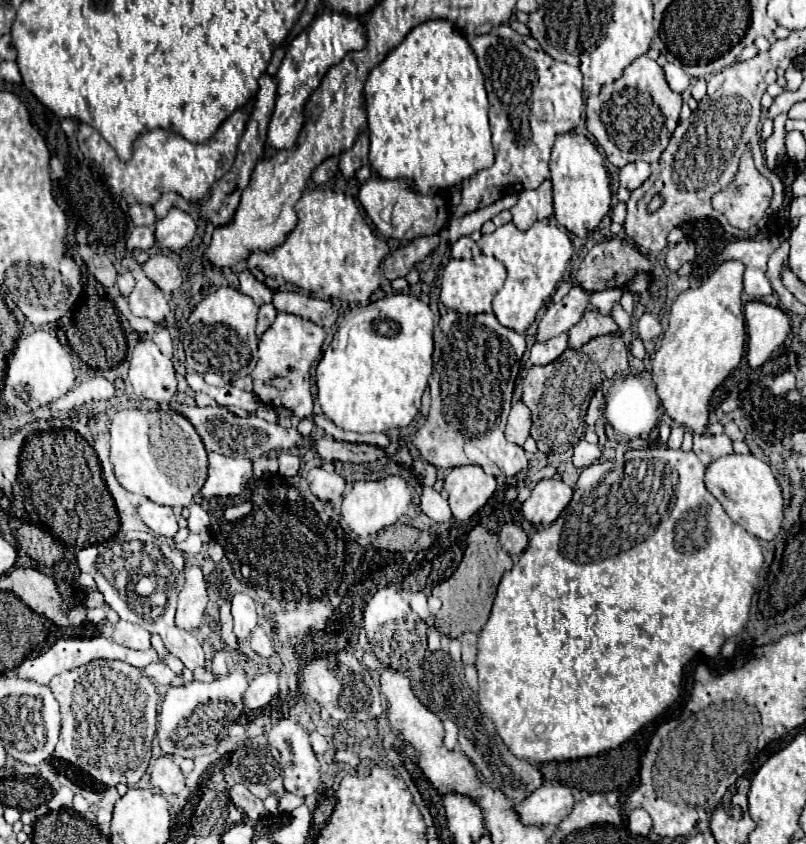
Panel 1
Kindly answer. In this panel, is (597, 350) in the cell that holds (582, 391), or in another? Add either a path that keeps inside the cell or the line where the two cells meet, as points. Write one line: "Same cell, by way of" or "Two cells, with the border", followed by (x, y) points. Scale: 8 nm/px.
Same cell, by way of (587, 379)

